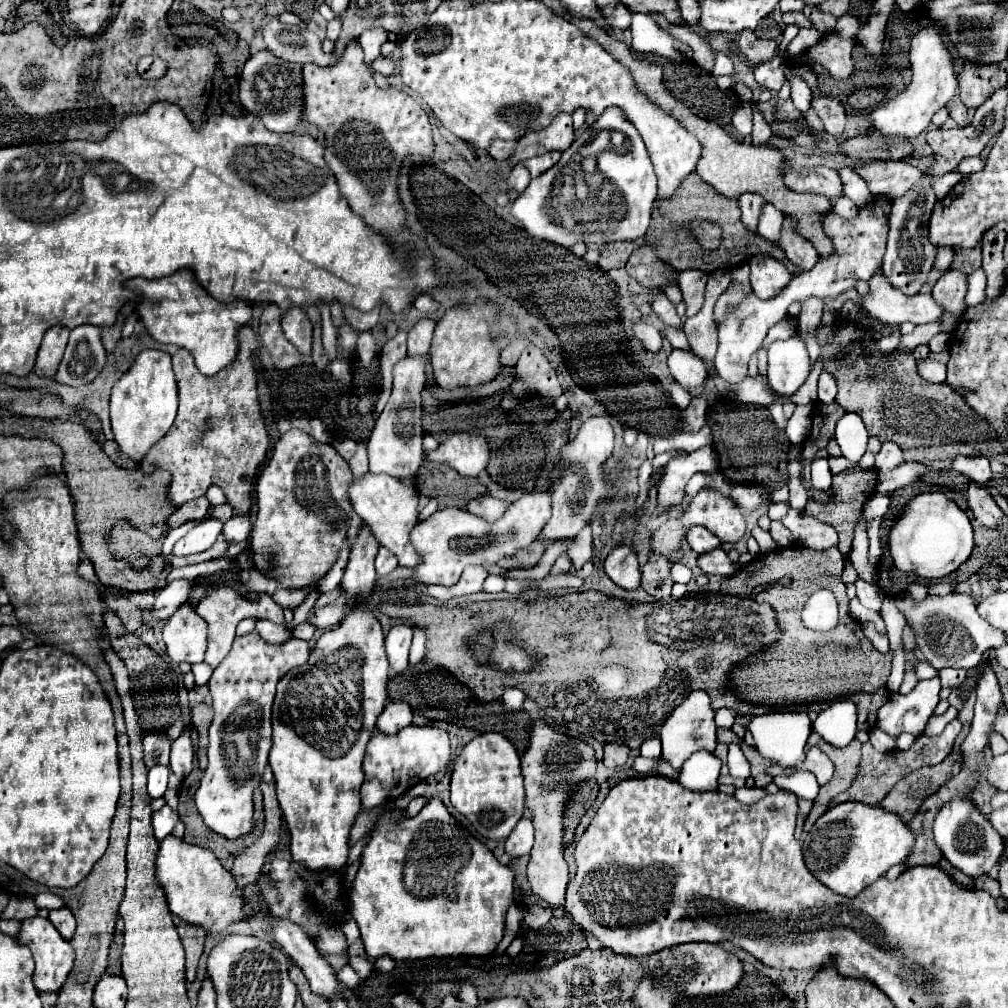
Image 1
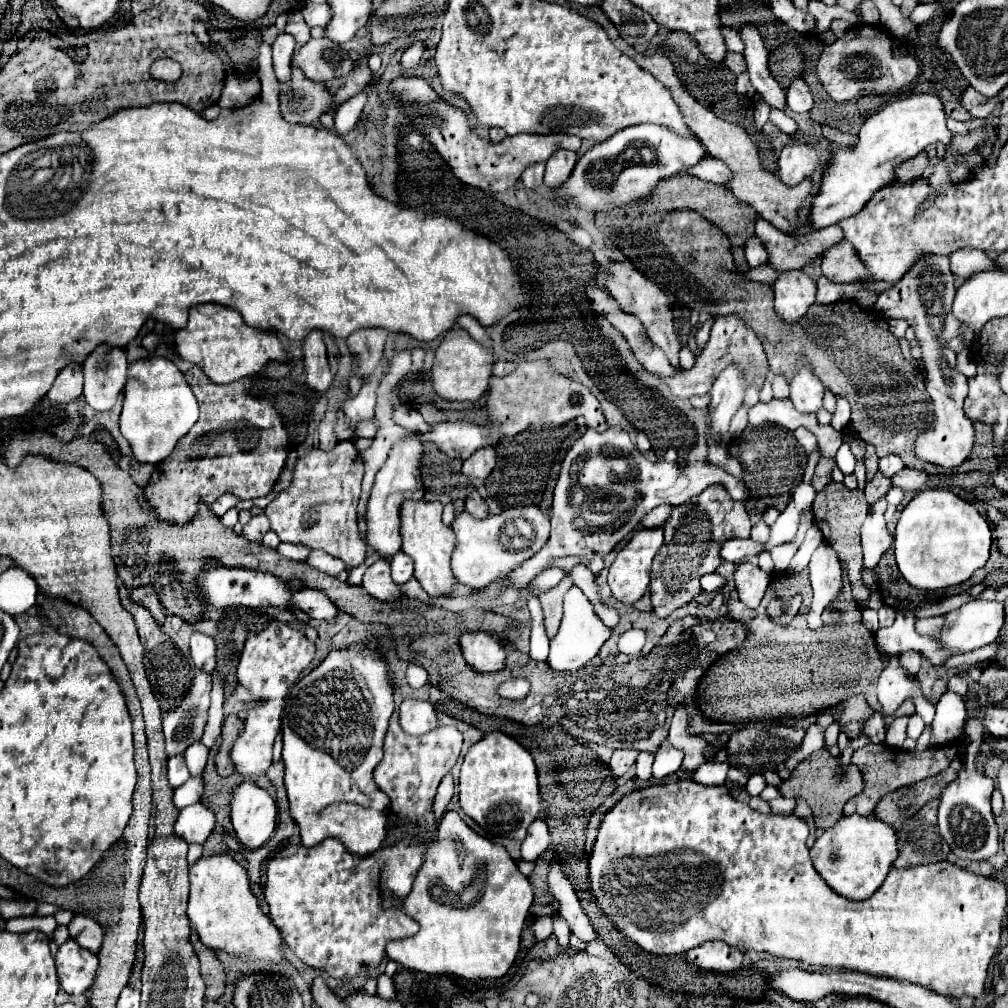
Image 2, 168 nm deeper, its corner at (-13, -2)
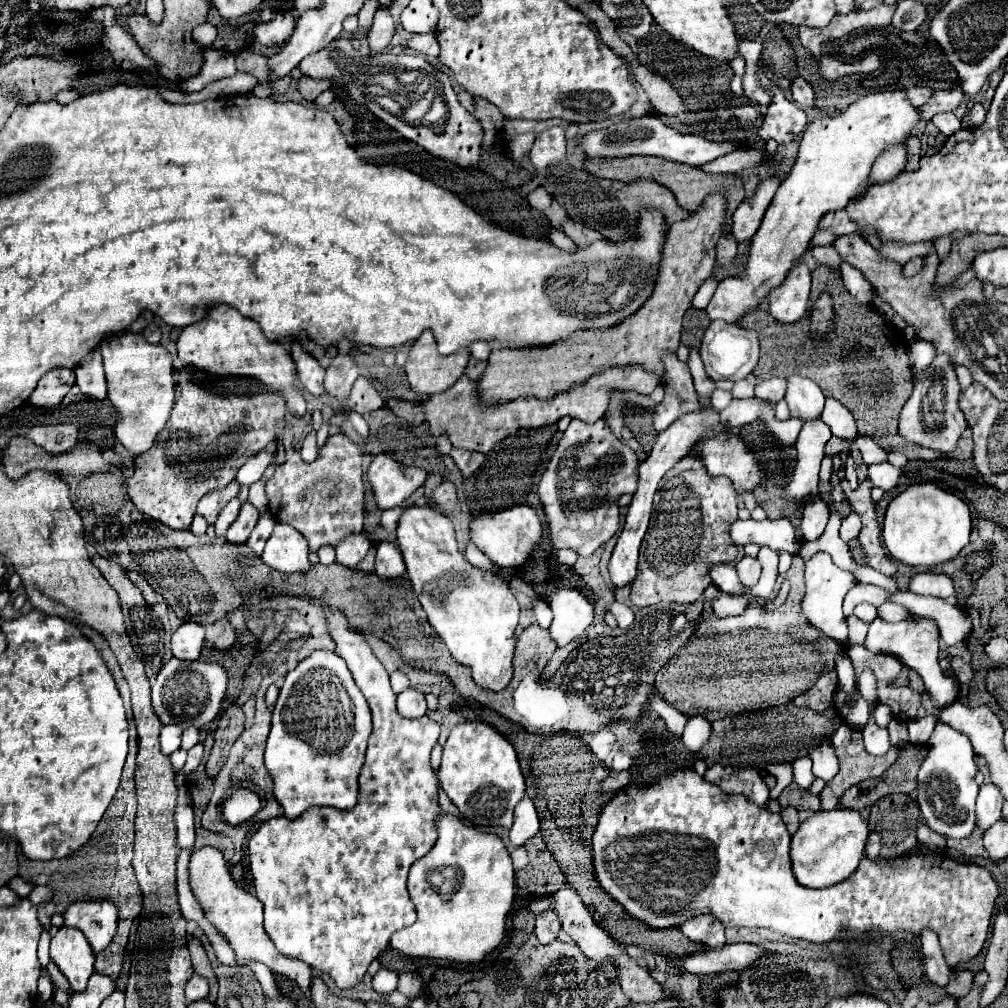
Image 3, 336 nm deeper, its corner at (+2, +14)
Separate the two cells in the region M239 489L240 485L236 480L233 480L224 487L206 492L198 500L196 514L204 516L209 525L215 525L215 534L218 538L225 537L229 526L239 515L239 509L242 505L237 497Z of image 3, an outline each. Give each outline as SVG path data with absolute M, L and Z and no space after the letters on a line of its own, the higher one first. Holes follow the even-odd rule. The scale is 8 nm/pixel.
M233 480L224 487L213 489L212 492L206 492L198 500L196 514L204 516L207 519L207 523L213 525L218 513L224 508L225 504L238 496L239 489L240 485L236 480Z
M238 497L233 498L232 500L229 500L224 508L218 513L214 523L215 534L218 538L225 537L229 526L237 519L241 505Z

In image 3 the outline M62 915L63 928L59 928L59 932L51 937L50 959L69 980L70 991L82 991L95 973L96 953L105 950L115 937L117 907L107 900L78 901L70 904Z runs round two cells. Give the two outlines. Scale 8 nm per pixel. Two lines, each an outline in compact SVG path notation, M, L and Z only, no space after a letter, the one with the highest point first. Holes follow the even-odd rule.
M107 900L78 901L63 912L63 927L73 927L83 932L90 948L102 952L115 937L118 912L116 905Z
M73 927L59 928L59 932L51 937L50 959L55 962L57 968L69 980L70 991L82 991L85 989L90 976L95 973L96 952L90 948L89 941L81 930Z

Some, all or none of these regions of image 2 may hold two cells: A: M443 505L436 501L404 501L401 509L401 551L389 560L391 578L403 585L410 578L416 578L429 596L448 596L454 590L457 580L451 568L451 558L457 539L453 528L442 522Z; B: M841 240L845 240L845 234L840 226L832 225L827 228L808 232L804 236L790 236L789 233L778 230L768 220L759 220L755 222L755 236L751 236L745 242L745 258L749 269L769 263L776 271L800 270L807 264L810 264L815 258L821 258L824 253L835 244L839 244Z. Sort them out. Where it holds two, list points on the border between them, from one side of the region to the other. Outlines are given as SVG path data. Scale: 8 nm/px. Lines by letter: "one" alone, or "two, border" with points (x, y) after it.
A: two, border (400, 551), (403, 551), (412, 561), (414, 566), (413, 576)
B: two, border (755, 234), (766, 250), (768, 262)

